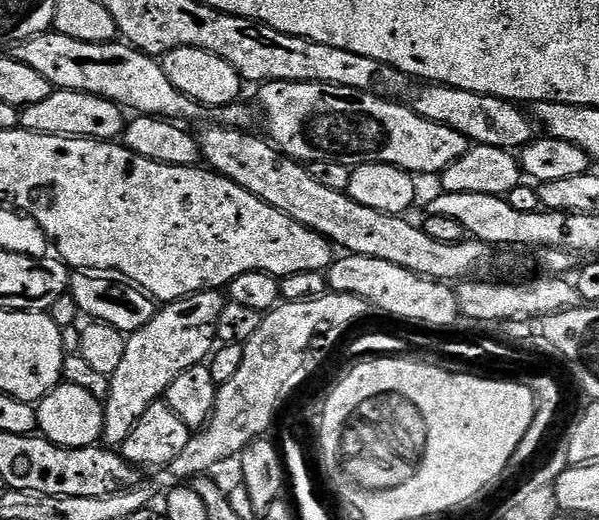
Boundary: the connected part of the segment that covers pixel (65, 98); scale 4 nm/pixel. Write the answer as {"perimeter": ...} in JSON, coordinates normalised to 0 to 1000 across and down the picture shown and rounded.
{"perimeter":[[[87,171],[75,192],[63,200],[48,200],[37,206],[32,223],[32,242],[40,250],[57,258],[73,258],[75,262],[95,262],[104,258],[109,265],[162,265],[167,269],[192,269],[204,260],[209,248],[207,206],[197,196],[184,196],[180,188],[169,188],[162,181],[144,181],[140,173],[93,173]]]}

